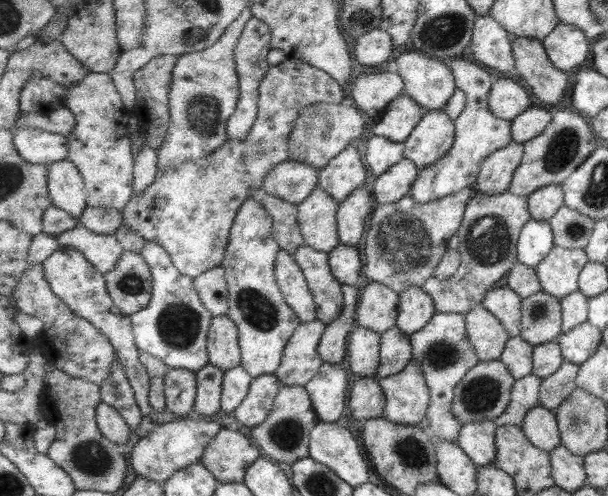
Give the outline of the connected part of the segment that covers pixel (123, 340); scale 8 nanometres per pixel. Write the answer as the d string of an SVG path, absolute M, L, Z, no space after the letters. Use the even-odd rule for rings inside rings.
M60 246L60 248L42 265L47 281L50 283L53 293L60 297L79 317L93 322L115 346L116 353L124 365L128 375L129 383L136 393L136 402L143 415L156 416L155 410L150 404L150 380L147 367L141 363L140 349L135 341L133 333L132 316L123 313L111 297L108 285L101 270L98 270L81 253L71 246Z

